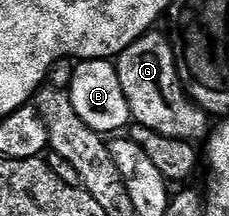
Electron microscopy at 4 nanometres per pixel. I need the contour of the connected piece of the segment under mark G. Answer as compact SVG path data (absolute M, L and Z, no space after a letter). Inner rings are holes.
M152 30L137 38L133 46L129 46L117 57L117 67L121 90L125 90L125 98L129 102L131 118L135 124L169 138L206 141L213 128L212 117L198 108L184 90L175 61L175 49L164 33L162 36L159 30Z

